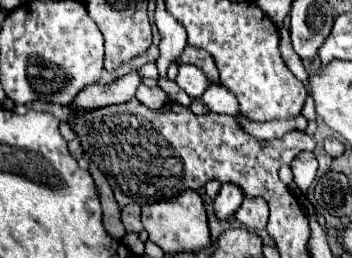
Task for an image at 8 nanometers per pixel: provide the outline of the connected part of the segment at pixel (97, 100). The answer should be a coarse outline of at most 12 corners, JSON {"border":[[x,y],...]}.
{"border":[[133,69],[109,85],[87,85],[73,109],[101,109],[135,97],[141,75]]}

